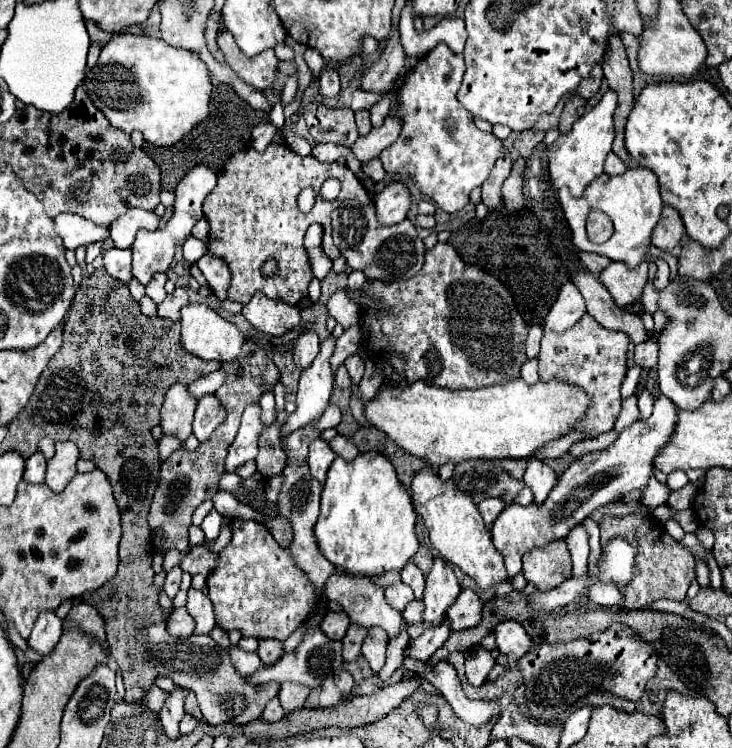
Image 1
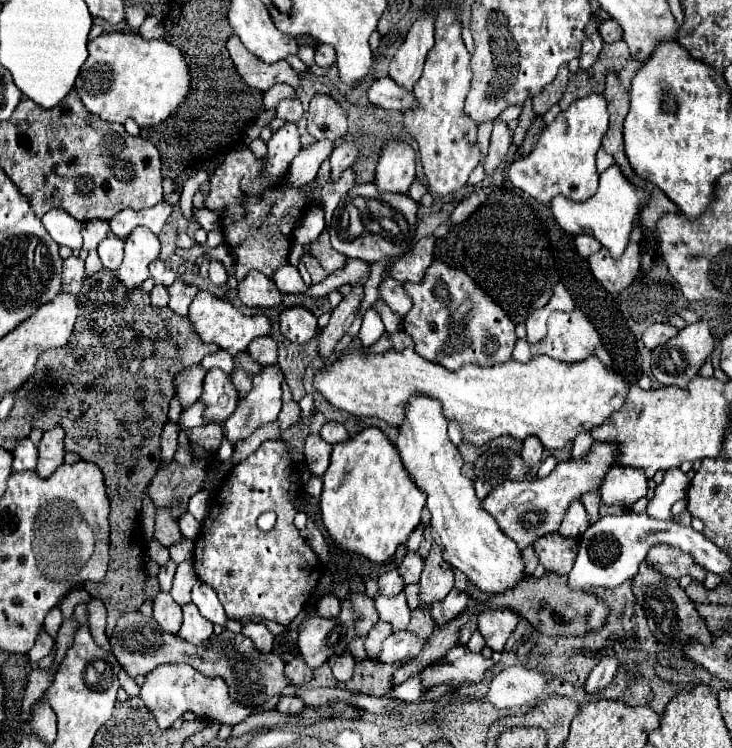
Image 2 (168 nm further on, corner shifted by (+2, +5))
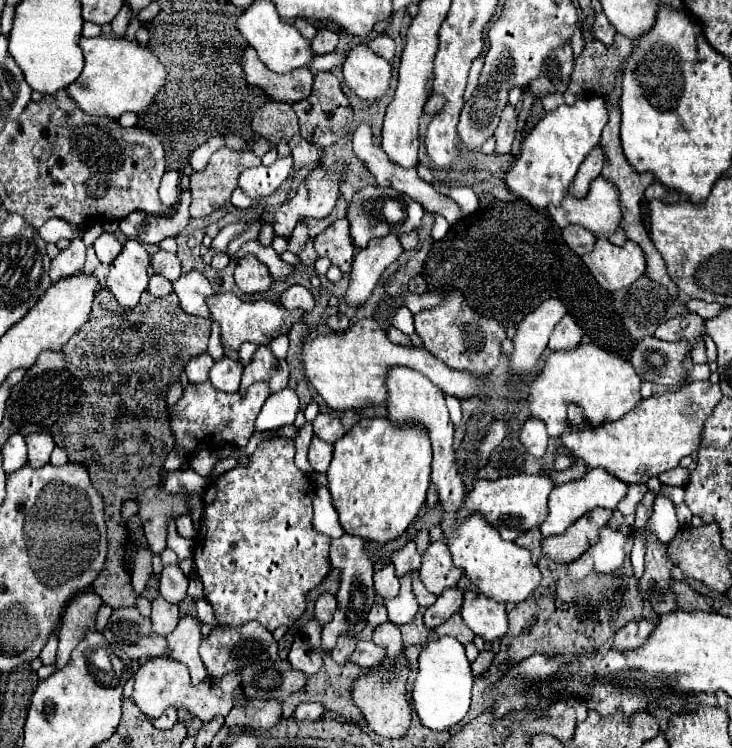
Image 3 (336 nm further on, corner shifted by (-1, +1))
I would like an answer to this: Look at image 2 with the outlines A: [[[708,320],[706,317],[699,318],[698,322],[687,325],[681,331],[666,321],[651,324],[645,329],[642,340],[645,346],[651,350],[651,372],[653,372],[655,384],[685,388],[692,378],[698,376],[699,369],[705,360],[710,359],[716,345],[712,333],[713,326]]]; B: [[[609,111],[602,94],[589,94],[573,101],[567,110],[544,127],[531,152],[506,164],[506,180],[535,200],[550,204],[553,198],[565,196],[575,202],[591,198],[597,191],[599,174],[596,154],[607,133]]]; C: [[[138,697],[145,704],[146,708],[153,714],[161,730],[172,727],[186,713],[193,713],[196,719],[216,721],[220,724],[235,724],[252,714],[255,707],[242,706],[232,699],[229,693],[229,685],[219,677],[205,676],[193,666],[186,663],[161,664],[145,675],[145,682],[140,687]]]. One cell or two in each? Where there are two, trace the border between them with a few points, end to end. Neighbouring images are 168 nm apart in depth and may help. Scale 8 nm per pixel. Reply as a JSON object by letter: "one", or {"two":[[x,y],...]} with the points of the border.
{"A":{"two":[[679,332],[663,344],[650,349]]},"B":"one","C":"one"}

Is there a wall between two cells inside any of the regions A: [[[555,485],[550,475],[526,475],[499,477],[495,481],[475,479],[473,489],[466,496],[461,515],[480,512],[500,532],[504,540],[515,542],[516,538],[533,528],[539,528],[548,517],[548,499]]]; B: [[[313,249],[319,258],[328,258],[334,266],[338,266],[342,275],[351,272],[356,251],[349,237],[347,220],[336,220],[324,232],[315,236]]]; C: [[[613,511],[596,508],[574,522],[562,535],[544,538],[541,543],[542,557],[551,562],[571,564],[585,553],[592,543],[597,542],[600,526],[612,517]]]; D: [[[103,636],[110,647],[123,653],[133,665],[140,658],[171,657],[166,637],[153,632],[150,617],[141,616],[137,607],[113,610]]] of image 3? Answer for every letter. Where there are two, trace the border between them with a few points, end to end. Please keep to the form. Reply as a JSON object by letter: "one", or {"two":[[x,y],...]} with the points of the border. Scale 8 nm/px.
{"A":"one","B":"one","C":"one","D":"one"}

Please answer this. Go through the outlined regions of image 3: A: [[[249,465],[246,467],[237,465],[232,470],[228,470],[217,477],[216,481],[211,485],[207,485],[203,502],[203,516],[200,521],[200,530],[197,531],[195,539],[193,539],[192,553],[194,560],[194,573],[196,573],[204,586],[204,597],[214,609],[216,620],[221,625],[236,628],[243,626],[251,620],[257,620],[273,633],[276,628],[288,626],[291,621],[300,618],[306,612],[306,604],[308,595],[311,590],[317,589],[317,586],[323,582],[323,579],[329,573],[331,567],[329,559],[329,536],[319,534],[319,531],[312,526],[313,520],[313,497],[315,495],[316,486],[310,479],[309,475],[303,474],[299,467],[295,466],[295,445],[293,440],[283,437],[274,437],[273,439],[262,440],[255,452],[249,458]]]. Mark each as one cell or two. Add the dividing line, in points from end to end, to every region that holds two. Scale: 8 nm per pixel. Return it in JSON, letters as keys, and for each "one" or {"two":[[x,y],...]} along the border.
{"A":"one"}

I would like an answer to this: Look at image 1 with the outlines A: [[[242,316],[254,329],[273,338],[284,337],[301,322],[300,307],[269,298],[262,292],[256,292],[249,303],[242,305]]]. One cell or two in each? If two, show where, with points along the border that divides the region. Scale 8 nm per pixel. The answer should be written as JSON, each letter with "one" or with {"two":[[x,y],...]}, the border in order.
{"A":"one"}

